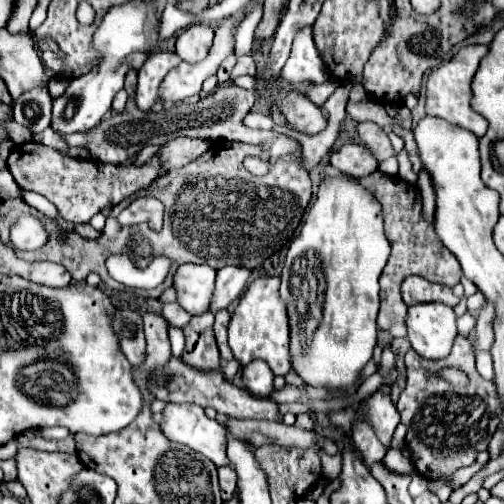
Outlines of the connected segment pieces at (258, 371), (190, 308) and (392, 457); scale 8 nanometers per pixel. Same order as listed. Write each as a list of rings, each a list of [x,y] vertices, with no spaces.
[[[252,361],[242,371],[242,381],[244,381],[246,389],[256,397],[270,397],[270,393],[274,391],[272,379],[274,379],[274,375],[264,361]]]
[[[182,265],[174,275],[178,303],[190,315],[202,315],[210,309],[216,287],[216,271],[208,265]]]
[[[388,449],[388,453],[386,453],[386,457],[382,459],[382,463],[384,463],[390,471],[394,471],[394,473],[408,473],[408,471],[412,471],[410,459],[406,459],[400,449]]]

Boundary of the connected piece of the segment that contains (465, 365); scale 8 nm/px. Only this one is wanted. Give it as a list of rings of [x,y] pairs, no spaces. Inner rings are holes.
[[[458,335],[454,339],[454,347],[448,357],[444,359],[424,359],[414,349],[406,353],[406,389],[400,393],[398,399],[398,411],[402,417],[402,423],[408,427],[406,433],[406,445],[412,451],[412,461],[424,479],[438,479],[438,477],[450,477],[454,471],[468,467],[476,461],[478,451],[488,449],[488,443],[498,427],[498,395],[494,393],[494,383],[486,381],[478,375],[474,367],[474,351],[466,337]],[[444,367],[460,367],[468,375],[468,385],[452,385],[440,377],[440,369]]]

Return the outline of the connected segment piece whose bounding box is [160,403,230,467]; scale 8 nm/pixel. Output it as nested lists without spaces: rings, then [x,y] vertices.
[[[168,403],[164,407],[164,419],[160,423],[160,429],[162,433],[170,439],[170,441],[176,441],[176,443],[182,443],[182,445],[188,445],[192,451],[198,451],[200,455],[208,457],[216,467],[220,465],[230,465],[228,457],[226,457],[226,451],[224,451],[224,429],[218,421],[214,419],[208,419],[204,415],[204,409],[198,407],[198,405],[192,405],[192,403]]]

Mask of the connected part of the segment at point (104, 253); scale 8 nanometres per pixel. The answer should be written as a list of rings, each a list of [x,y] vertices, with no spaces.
[[[124,199],[120,205],[116,205],[116,207],[110,211],[110,215],[108,215],[108,219],[106,219],[106,227],[104,227],[104,231],[102,231],[102,235],[100,235],[98,239],[84,239],[84,237],[76,235],[74,231],[66,231],[58,221],[54,221],[54,219],[44,219],[46,229],[50,231],[50,241],[48,241],[42,249],[30,251],[30,253],[18,253],[18,257],[22,257],[24,261],[30,261],[30,263],[32,263],[32,261],[54,261],[54,263],[62,263],[62,265],[70,271],[70,275],[72,275],[74,281],[84,281],[84,279],[88,277],[88,273],[94,271],[94,273],[98,273],[98,275],[102,277],[102,283],[104,283],[106,287],[118,291],[118,283],[112,281],[112,277],[108,275],[108,271],[106,271],[106,267],[104,267],[104,261],[108,259],[108,255],[112,255],[112,253],[126,253],[126,255],[130,255],[130,257],[134,259],[136,267],[146,267],[148,261],[150,261],[150,257],[138,257],[138,255],[130,249],[128,243],[130,243],[132,235],[120,235],[120,225],[116,223],[116,217],[118,217],[118,213],[126,207],[126,201],[128,201],[128,199]]]

